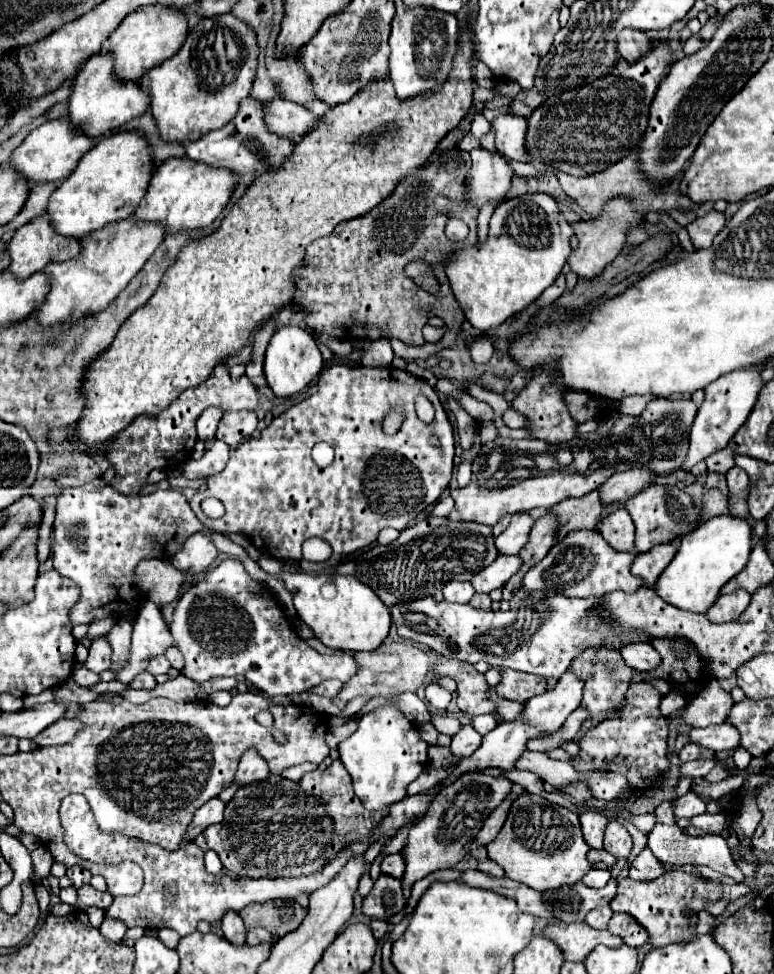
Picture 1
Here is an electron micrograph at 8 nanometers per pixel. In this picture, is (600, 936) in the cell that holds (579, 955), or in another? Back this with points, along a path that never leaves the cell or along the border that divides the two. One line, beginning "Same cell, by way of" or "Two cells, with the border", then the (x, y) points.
Same cell, by way of (583, 939)

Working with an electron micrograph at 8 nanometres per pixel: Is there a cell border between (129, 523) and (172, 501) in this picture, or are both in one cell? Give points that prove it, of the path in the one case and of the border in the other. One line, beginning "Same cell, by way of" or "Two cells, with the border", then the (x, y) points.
Same cell, by way of (152, 507)

